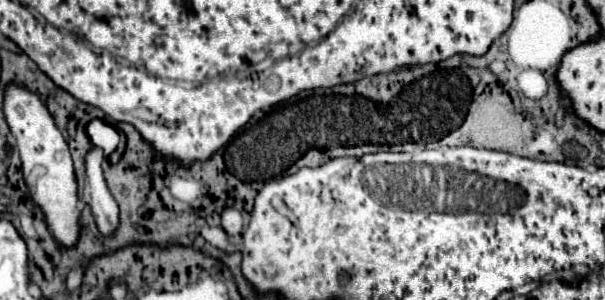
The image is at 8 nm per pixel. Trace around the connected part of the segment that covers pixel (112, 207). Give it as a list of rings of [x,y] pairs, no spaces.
[[[91,147],[85,155],[87,203],[91,205],[99,231],[105,237],[111,237],[119,225],[119,207],[105,183],[101,161],[103,161],[103,151],[99,147]]]

